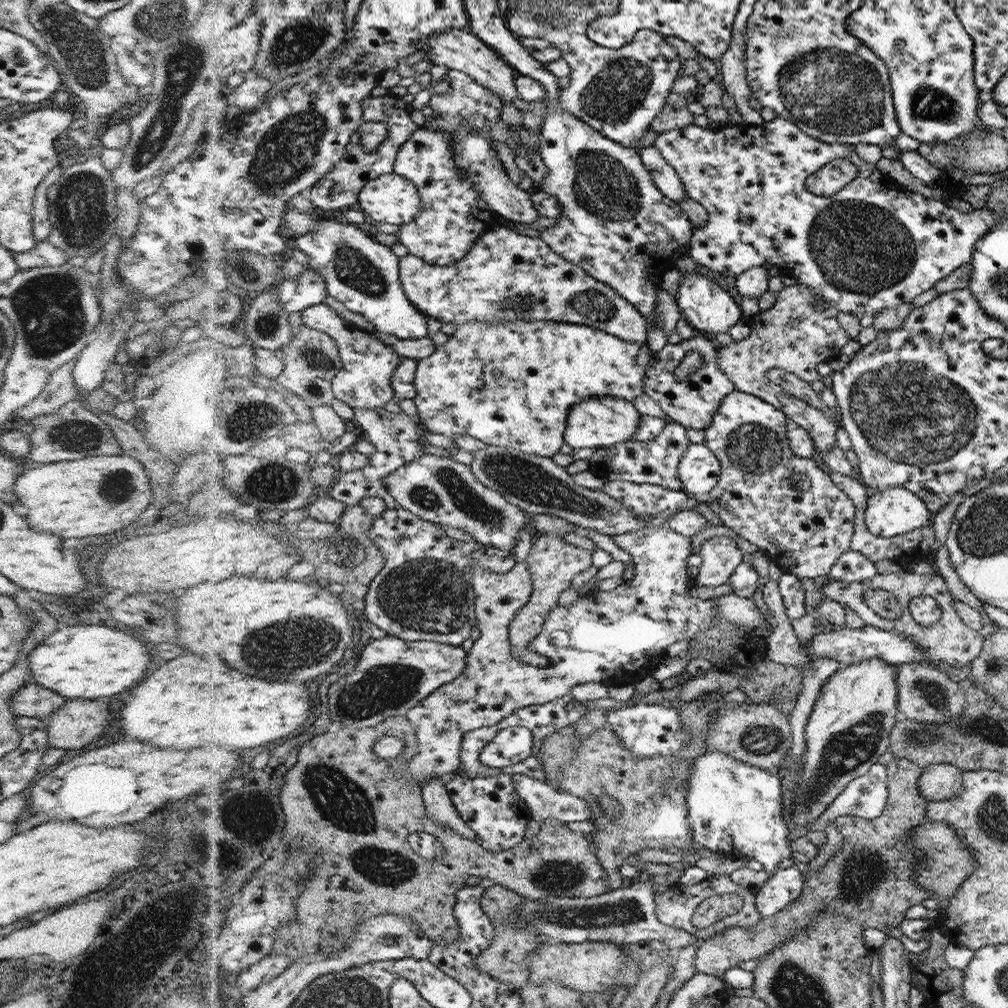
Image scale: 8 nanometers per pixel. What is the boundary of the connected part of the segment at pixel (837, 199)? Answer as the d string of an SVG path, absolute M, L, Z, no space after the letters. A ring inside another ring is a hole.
M779 116L772 121L764 121L762 125L755 126L747 125L744 122L732 127L721 126L717 129L704 129L695 124L686 125L684 128L676 128L659 133L654 140L654 146L678 172L679 178L683 182L684 190L687 190L687 195L701 206L704 206L704 209L708 212L708 223L695 228L690 242L688 252L695 263L701 264L702 268L714 270L714 272L718 272L722 276L732 276L734 278L748 269L755 268L755 266L776 267L782 270L782 274L796 278L800 284L807 286L810 290L814 290L828 307L834 307L840 312L856 315L858 318L861 318L866 312L876 315L885 309L894 309L905 303L916 302L916 298L920 298L920 294L928 294L928 290L934 290L934 284L938 280L942 280L959 266L968 264L971 258L976 256L976 242L979 242L980 238L984 237L984 234L993 230L996 224L1002 222L1001 214L994 212L994 210L973 209L971 212L964 214L953 206L948 206L948 202L938 202L936 198L928 198L928 194L917 194L916 190L909 190L908 186L896 183L896 178L890 178L888 174L882 174L876 164L862 160L854 152L854 145L822 142L820 139L804 134L804 131L801 131L795 123ZM834 159L852 161L854 166L858 168L858 177L850 182L849 186L844 187L836 195L830 197L816 196L808 192L805 186L806 178L820 168L824 168L828 162Z

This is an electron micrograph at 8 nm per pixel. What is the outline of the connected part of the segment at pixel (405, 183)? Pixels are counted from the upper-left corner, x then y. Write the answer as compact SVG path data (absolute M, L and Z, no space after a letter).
M394 172L368 183L357 208L378 223L402 226L416 221L424 204L418 186Z

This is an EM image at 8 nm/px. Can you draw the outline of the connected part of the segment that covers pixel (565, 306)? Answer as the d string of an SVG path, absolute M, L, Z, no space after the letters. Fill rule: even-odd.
M496 226L488 230L472 246L467 256L455 265L438 266L408 254L401 260L401 278L408 298L416 304L416 309L428 318L440 319L444 323L460 326L474 321L492 325L506 321L552 321L596 327L628 342L647 342L648 320L614 287L592 278L583 267L556 254L541 238L523 236L509 226Z

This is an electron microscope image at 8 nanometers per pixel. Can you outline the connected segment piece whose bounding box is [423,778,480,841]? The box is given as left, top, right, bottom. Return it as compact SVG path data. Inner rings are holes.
M432 779L426 781L424 786L424 800L429 809L429 815L439 823L453 828L458 834L470 840L478 840L479 836L460 818L456 804L447 788L447 780Z

